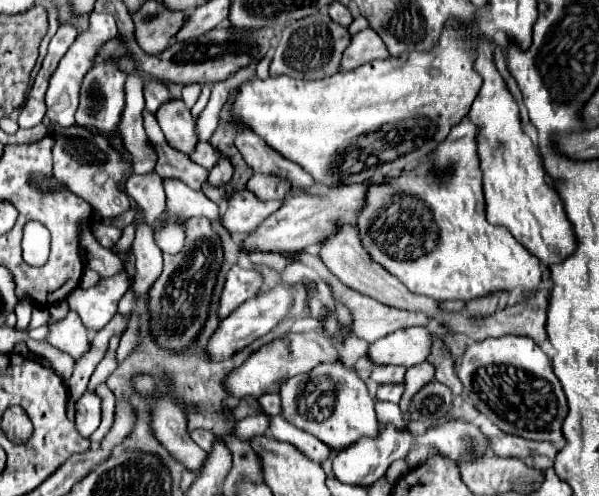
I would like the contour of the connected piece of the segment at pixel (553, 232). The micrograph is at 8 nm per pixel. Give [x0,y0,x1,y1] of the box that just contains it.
[469,43,577,267]

